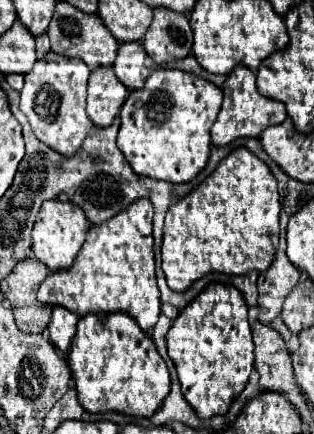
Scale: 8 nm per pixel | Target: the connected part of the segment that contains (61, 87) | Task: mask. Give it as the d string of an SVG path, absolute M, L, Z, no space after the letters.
M49 51L43 59L37 59L35 67L25 75L25 85L21 89L21 111L27 115L35 135L59 153L75 153L93 125L85 111L89 73L91 69L83 59Z

